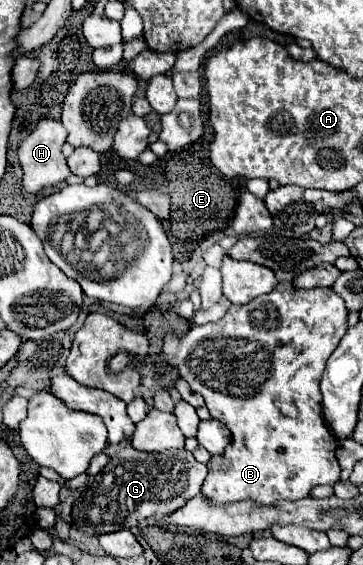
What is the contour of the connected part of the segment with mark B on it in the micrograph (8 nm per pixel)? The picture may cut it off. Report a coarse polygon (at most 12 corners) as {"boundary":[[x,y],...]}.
{"boundary":[[280,282],[110,370],[176,368],[232,432],[214,504],[334,484],[332,288]]}

